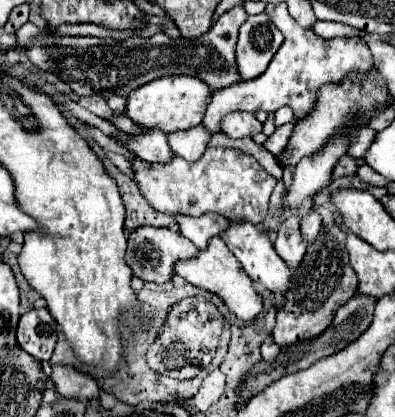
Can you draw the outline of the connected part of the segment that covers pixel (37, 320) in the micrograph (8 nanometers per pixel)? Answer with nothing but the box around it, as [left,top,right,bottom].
[18,308,58,360]

